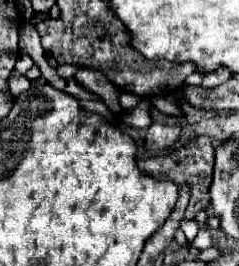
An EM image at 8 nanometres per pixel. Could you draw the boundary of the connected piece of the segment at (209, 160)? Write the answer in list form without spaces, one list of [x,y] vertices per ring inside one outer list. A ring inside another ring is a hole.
[[[199,137],[193,143],[189,143],[187,147],[175,151],[175,153],[137,159],[137,167],[145,175],[155,177],[155,179],[169,179],[169,181],[175,181],[177,185],[187,183],[191,187],[191,197],[189,197],[189,205],[185,209],[185,219],[193,219],[209,203],[209,185],[211,185],[211,175],[213,175],[213,161],[215,161],[215,147],[213,147],[211,139]]]

